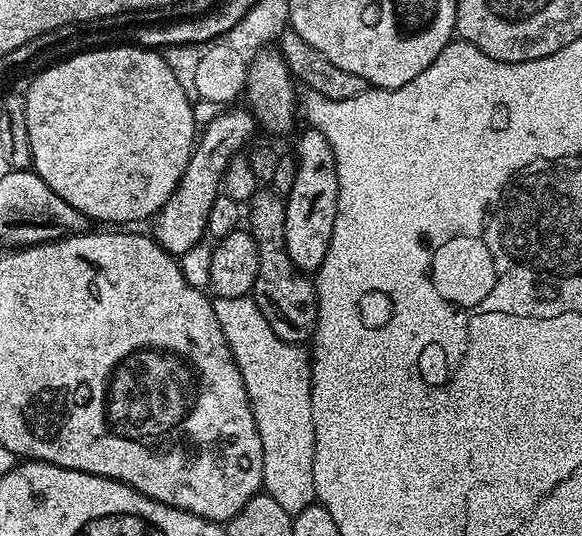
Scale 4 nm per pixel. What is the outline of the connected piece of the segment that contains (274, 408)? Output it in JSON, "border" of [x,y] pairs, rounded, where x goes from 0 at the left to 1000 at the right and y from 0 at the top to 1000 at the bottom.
{"border":[[[431,550],[416,556],[373,558],[364,576],[416,701],[423,743],[436,776],[436,795],[443,799],[443,817],[450,821],[452,916],[464,929],[471,929],[471,937],[478,937],[485,951],[503,959],[517,955],[527,940],[543,933],[536,875],[540,869],[540,772],[536,771],[536,683],[531,659],[517,644],[500,642],[478,631],[478,623],[464,616],[464,601],[450,593],[450,578],[443,578]]]}

